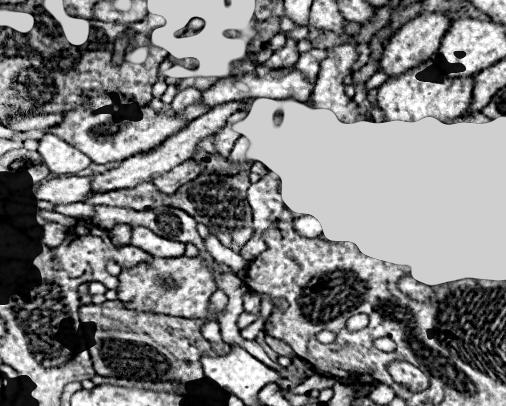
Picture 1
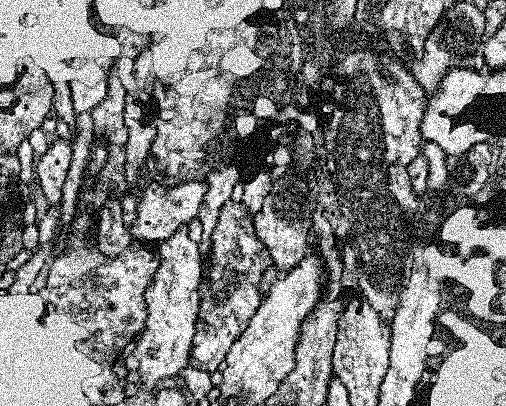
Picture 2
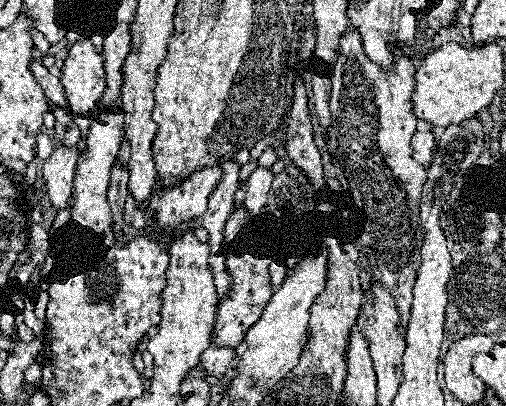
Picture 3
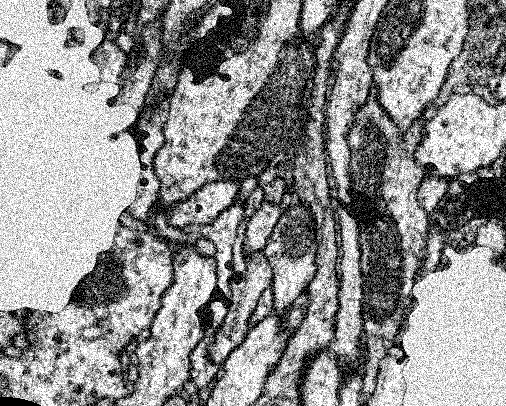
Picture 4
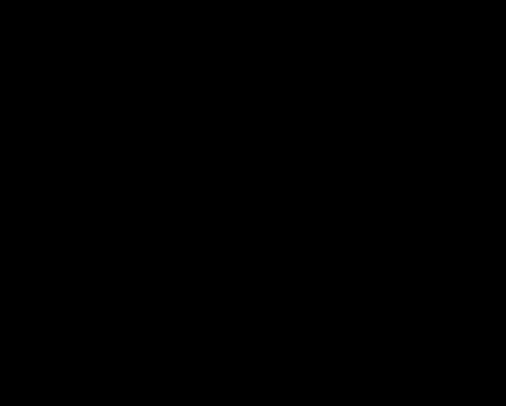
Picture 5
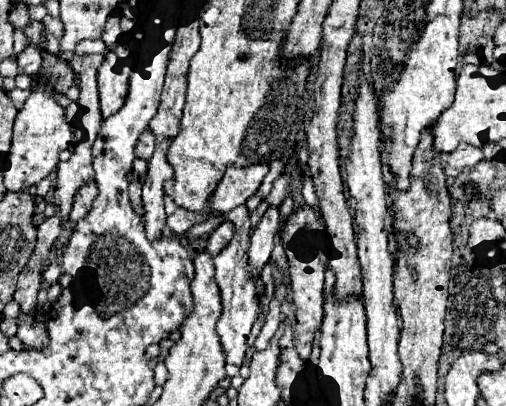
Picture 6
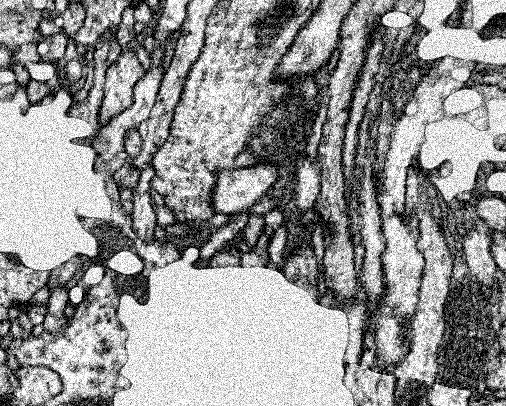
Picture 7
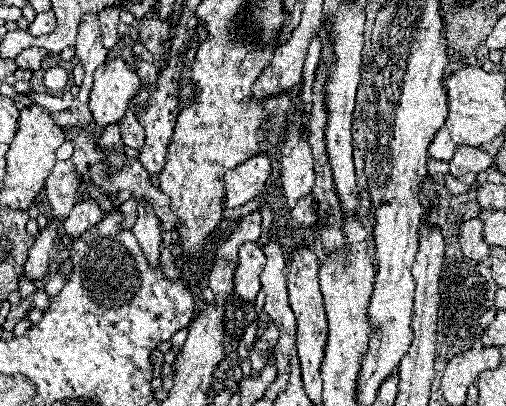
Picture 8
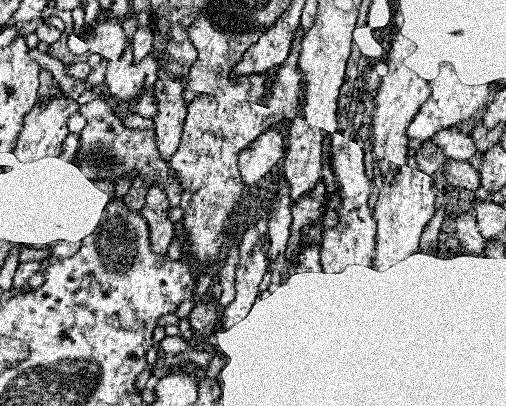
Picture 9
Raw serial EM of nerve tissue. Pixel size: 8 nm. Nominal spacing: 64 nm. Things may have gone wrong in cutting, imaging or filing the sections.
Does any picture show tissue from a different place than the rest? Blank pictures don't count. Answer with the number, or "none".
1

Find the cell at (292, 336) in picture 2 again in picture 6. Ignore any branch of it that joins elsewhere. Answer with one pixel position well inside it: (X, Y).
(257, 398)

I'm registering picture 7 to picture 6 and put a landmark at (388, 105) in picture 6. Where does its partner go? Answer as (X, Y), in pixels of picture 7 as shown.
(396, 113)

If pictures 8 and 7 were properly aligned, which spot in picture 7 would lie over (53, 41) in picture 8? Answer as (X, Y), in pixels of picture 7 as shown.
(77, 31)

